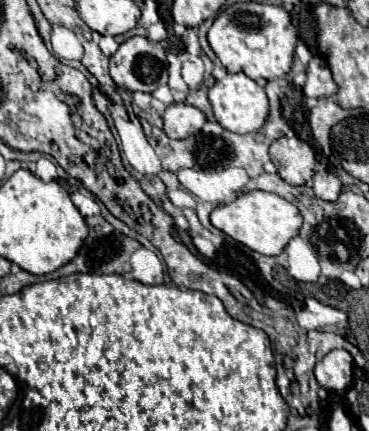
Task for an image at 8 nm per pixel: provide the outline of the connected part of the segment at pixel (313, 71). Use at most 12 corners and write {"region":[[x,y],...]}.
{"region":[[314,56],[304,84],[306,98],[334,96],[338,86],[328,62]]}

